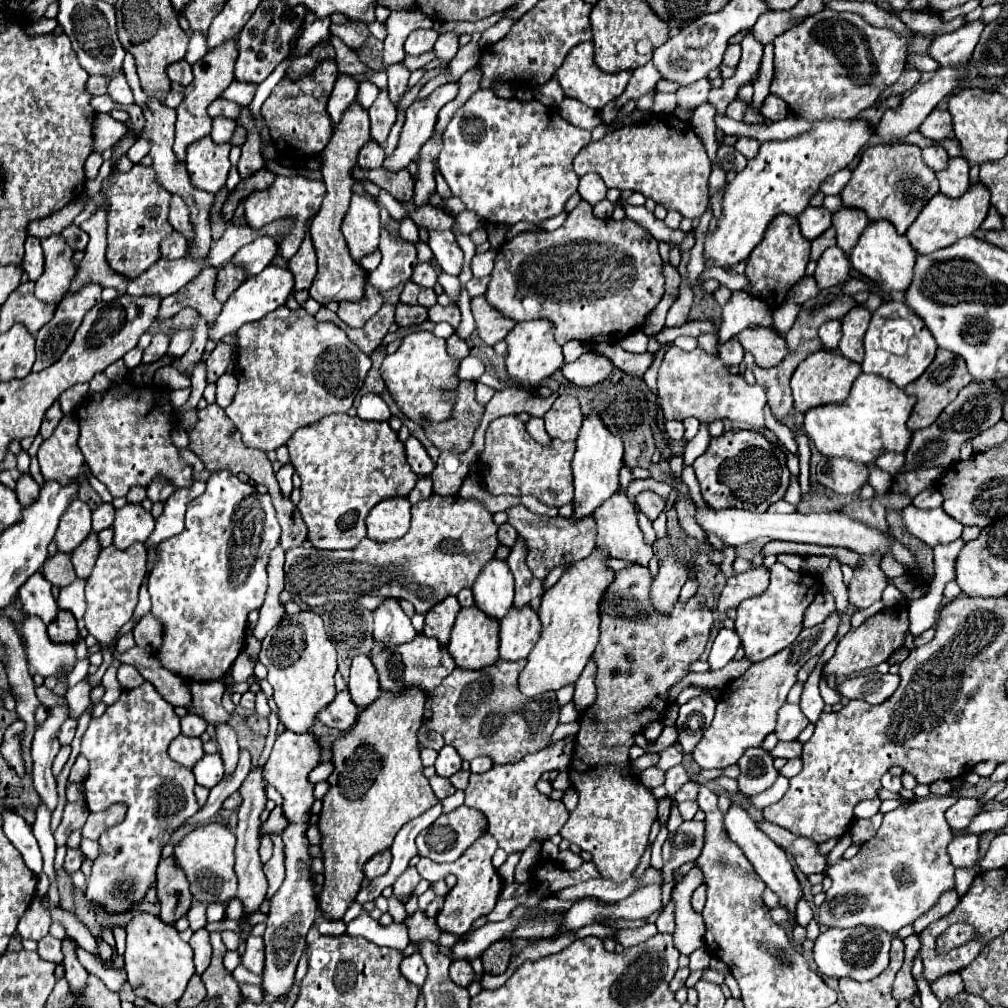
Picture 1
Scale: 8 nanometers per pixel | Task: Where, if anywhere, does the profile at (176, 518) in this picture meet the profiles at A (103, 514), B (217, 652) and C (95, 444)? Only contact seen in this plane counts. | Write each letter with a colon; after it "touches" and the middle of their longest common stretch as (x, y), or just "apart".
A: apart
B: touches (184, 516)
C: touches (186, 486)

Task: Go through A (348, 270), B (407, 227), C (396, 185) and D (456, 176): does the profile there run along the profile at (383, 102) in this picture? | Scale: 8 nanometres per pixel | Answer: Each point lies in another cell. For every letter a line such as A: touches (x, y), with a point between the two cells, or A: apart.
A: touches (369, 123)
B: apart
C: apart
D: apart

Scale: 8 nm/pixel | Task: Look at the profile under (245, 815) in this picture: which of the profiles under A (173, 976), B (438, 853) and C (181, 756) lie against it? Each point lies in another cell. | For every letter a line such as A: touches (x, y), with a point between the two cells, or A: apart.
A: apart
B: apart
C: apart

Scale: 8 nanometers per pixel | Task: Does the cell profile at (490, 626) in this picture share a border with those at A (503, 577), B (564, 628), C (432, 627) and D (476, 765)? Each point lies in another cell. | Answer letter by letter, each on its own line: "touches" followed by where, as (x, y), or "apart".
A: touches (485, 612)
B: apart
C: touches (453, 625)
D: apart

